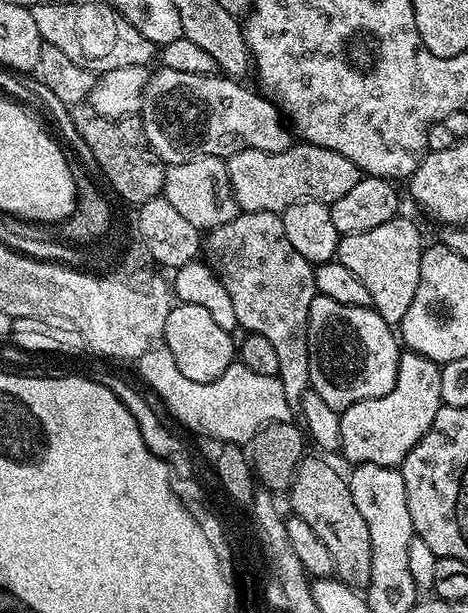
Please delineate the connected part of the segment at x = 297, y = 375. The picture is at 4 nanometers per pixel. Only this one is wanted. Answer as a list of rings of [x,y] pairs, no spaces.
[[[240,212],[234,220],[207,231],[202,238],[202,258],[230,295],[237,327],[270,340],[278,356],[278,377],[286,392],[286,400],[294,408],[299,407],[302,396],[312,385],[308,355],[308,313],[317,295],[313,263],[308,262],[306,256],[300,255],[290,240],[286,240],[283,217],[279,213],[270,212]]]

